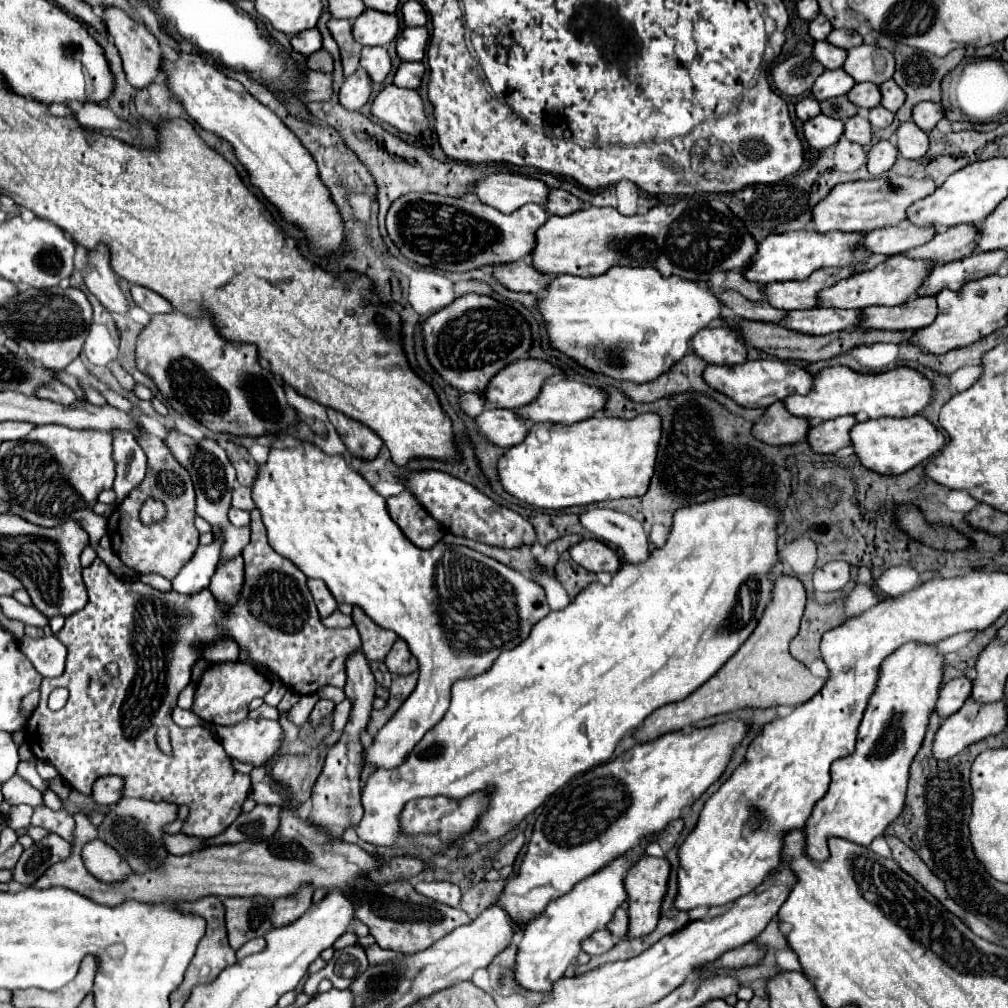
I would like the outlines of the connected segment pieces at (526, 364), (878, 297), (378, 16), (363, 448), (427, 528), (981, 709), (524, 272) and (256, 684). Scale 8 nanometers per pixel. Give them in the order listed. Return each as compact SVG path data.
M515 360L509 368L503 368L489 380L483 392L485 402L495 408L509 410L527 406L537 398L545 378L555 372L559 370L543 360Z
M891 256L885 262L881 262L877 268L849 276L845 280L839 280L839 284L825 288L819 292L819 304L821 308L841 308L841 310L861 310L867 306L899 306L909 300L911 294L917 292L923 278L929 274L933 266L925 260L911 260L905 256Z
M365 10L353 22L353 38L361 46L387 46L399 30L399 20L395 14L383 14L375 10Z
M327 408L327 416L329 416L329 422L335 426L335 430L339 432L343 444L355 458L369 460L379 454L379 448L383 446L383 442L371 428L331 408Z
M407 490L387 498L387 510L405 538L411 540L417 548L431 548L445 534L443 526L439 526L439 522L435 522Z
M967 700L961 710L957 710L955 714L951 714L949 718L945 718L945 722L939 726L935 738L933 738L933 756L935 760L949 760L951 756L959 754L961 750L965 750L967 746L999 734L1007 728L1007 712L1003 702L995 702L995 704L975 704L975 700Z
M517 260L517 262L511 262L511 264L491 264L489 268L491 268L493 278L501 286L505 286L507 290L513 290L513 292L539 294L553 280L553 276L537 272L525 260Z
M221 662L213 664L201 678L195 690L195 704L193 712L209 724L215 726L233 726L247 718L249 704L253 698L263 698L271 690L271 682L257 672L253 666L243 662Z

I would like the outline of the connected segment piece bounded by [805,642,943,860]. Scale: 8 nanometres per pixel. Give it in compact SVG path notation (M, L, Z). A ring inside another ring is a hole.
M903 644L879 670L877 688L865 708L857 730L857 744L853 756L845 756L831 764L831 786L827 794L815 804L813 814L805 824L807 856L813 860L827 858L827 838L839 836L861 846L885 832L885 828L901 814L909 766L917 754L927 718L935 708L943 678L943 656L935 646Z

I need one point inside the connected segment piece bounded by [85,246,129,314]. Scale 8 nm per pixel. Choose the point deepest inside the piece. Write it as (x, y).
(100, 281)

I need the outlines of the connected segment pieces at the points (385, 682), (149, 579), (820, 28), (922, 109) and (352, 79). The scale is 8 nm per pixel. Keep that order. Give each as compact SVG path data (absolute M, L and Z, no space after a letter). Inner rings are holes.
M371 662L371 672L373 672L379 686L383 686L383 688L391 686L391 674L389 674L385 662Z
M157 574L142 575L140 576L140 580L161 592L168 592L169 590L172 590L172 583Z
M817 16L809 24L809 36L813 40L825 40L829 36L829 32L831 32L831 24L829 24L829 20L825 16Z
M921 102L913 108L913 116L911 120L923 130L923 132L929 132L935 128L935 124L943 118L943 108L941 104L935 104L935 102Z
M359 68L355 74L345 78L345 82L339 90L339 104L347 110L359 110L369 100L371 90L373 90L373 86L371 86L367 72L363 68Z

